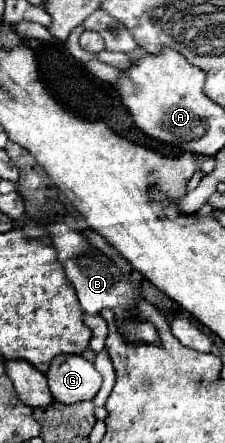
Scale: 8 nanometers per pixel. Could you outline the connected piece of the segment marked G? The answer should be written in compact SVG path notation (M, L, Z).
M59 354L51 360L47 382L55 402L77 404L93 400L101 386L101 374L83 356Z

